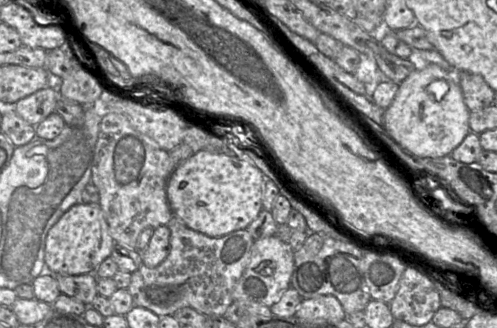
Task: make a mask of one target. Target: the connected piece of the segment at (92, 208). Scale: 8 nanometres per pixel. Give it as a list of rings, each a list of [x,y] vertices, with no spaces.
[[[80,203],[66,211],[49,230],[45,241],[45,264],[54,274],[95,274],[99,265],[111,255],[114,244],[99,203]]]

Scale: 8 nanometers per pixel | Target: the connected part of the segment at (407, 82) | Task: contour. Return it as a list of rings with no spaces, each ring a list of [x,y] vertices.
[[[433,63],[421,64],[398,85],[392,103],[384,110],[382,126],[386,133],[404,150],[419,157],[439,158],[447,156],[470,132],[470,111],[463,100],[459,72],[461,71],[456,69],[446,71]]]

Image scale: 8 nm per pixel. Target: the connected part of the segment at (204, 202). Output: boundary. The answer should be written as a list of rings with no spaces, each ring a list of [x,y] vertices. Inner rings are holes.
[[[202,149],[175,167],[166,184],[166,195],[174,216],[179,217],[192,230],[217,238],[246,229],[257,218],[263,210],[263,181],[264,174],[249,157],[210,153]]]

